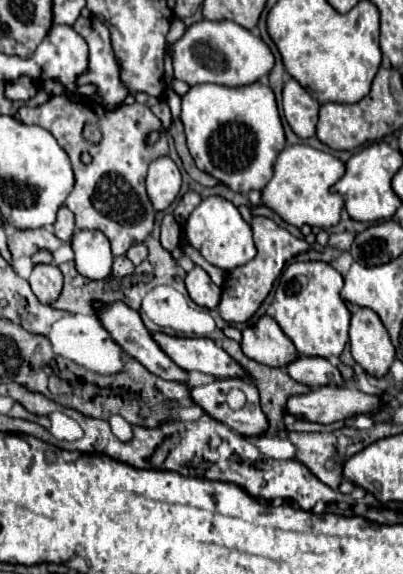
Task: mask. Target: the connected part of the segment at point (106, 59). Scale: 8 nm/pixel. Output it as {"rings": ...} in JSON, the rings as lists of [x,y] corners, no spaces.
{"rings":[[[94,16],[78,18],[74,30],[88,44],[88,72],[76,78],[76,84],[96,84],[98,86],[98,102],[108,102],[110,106],[118,106],[128,90],[120,80],[120,66],[114,58],[110,32],[108,28]]]}

